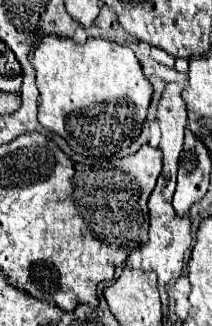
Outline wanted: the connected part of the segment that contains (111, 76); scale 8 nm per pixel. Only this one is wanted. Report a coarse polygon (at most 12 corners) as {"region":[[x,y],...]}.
{"region":[[43,35],[41,125],[75,153],[139,137],[153,85],[127,45]]}

